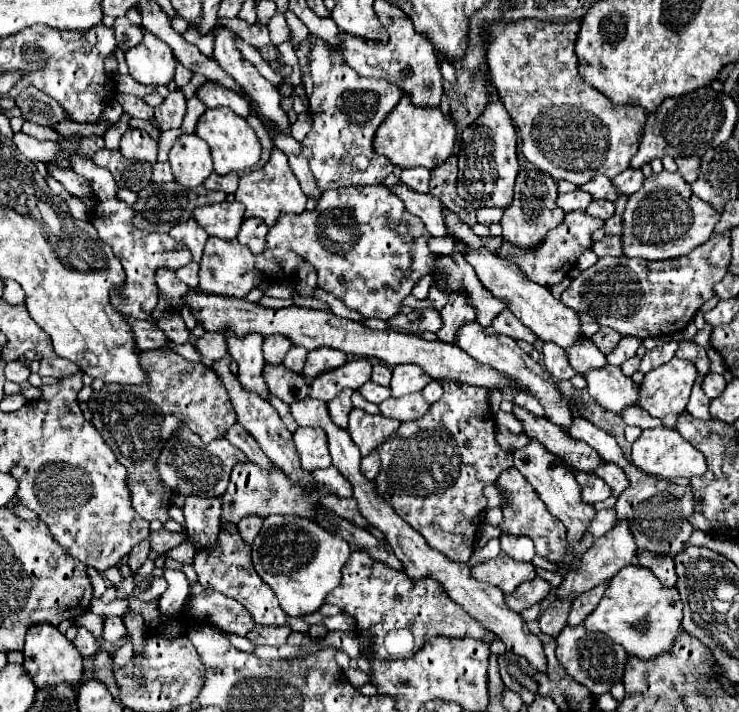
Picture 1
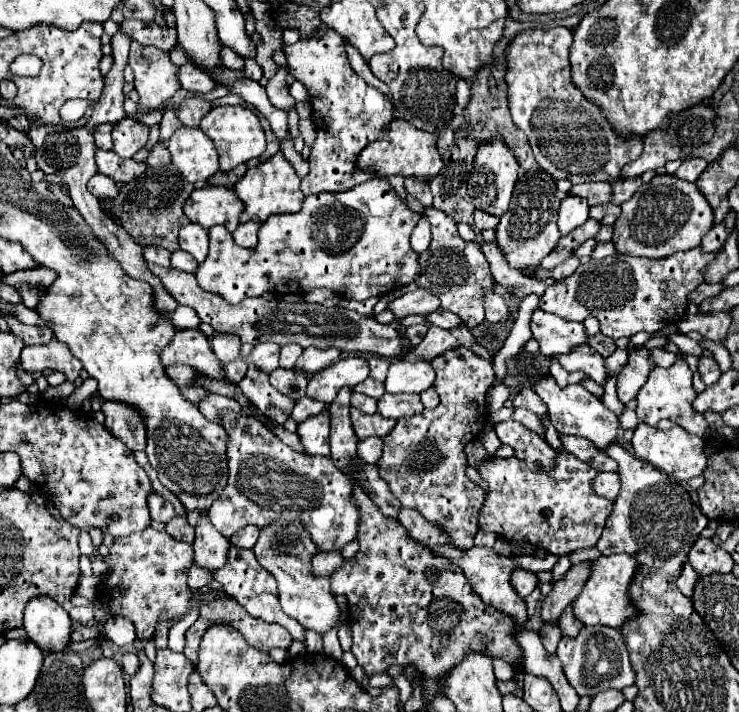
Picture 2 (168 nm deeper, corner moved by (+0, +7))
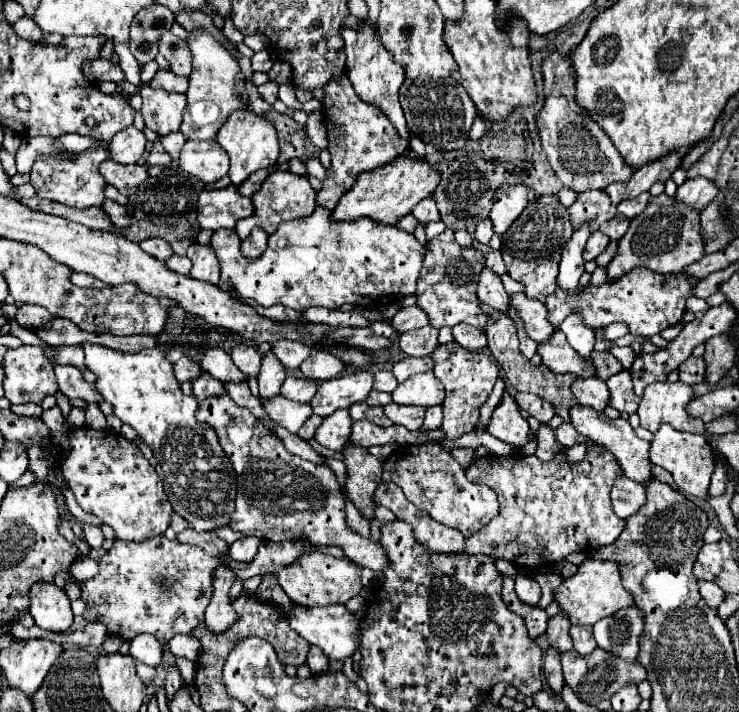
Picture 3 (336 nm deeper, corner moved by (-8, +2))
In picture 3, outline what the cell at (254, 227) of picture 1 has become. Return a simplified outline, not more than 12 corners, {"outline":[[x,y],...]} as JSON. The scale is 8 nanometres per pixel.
{"outline":[[258,226],[242,240],[242,254],[256,258],[266,250],[264,230]]}

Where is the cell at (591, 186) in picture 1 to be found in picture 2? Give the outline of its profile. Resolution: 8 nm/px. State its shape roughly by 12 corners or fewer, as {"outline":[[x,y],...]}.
{"outline":[[580,183],[568,195],[590,207],[610,201],[610,183]]}

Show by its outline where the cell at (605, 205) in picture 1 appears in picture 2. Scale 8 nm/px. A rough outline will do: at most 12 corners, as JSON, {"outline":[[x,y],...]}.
{"outline":[[612,203],[596,205],[590,217],[602,225],[614,225],[620,207]]}

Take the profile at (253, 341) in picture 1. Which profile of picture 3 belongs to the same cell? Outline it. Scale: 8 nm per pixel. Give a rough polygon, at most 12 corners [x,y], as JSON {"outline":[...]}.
{"outline":[[282,394],[262,402],[266,414],[290,432],[298,432],[312,414]]}

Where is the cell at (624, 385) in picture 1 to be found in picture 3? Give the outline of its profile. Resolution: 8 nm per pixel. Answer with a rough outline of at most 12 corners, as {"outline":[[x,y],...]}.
{"outline":[[560,330],[538,344],[542,364],[556,374],[596,376]]}

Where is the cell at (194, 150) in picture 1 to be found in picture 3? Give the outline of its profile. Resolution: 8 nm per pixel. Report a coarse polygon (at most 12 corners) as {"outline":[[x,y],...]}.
{"outline":[[186,140],[178,168],[212,184],[228,154],[212,140]]}

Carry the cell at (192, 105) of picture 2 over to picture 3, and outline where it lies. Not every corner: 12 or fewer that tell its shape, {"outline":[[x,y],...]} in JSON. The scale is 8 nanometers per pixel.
{"outline":[[200,30],[192,52],[182,134],[216,138],[248,108],[236,58]]}

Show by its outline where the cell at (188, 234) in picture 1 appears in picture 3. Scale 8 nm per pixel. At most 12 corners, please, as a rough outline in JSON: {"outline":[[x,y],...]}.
{"outline":[[192,242],[192,278],[218,284],[220,268],[210,246]]}

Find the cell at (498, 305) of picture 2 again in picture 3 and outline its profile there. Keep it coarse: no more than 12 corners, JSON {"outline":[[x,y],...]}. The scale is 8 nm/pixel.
{"outline":[[484,270],[478,284],[480,302],[498,312],[508,312],[500,278]]}

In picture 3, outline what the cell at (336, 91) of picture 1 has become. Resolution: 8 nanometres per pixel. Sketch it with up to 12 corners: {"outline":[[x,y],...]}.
{"outline":[[348,74],[324,90],[330,168],[316,202],[334,210],[360,172],[408,148]]}

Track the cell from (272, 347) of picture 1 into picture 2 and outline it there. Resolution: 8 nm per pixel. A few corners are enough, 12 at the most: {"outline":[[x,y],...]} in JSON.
{"outline":[[260,343],[246,357],[262,373],[278,369],[274,343]]}

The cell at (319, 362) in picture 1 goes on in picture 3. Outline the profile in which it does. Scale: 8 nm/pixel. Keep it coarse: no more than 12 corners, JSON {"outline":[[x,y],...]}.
{"outline":[[324,350],[310,352],[302,376],[316,382],[336,378],[344,370],[340,358]]}

